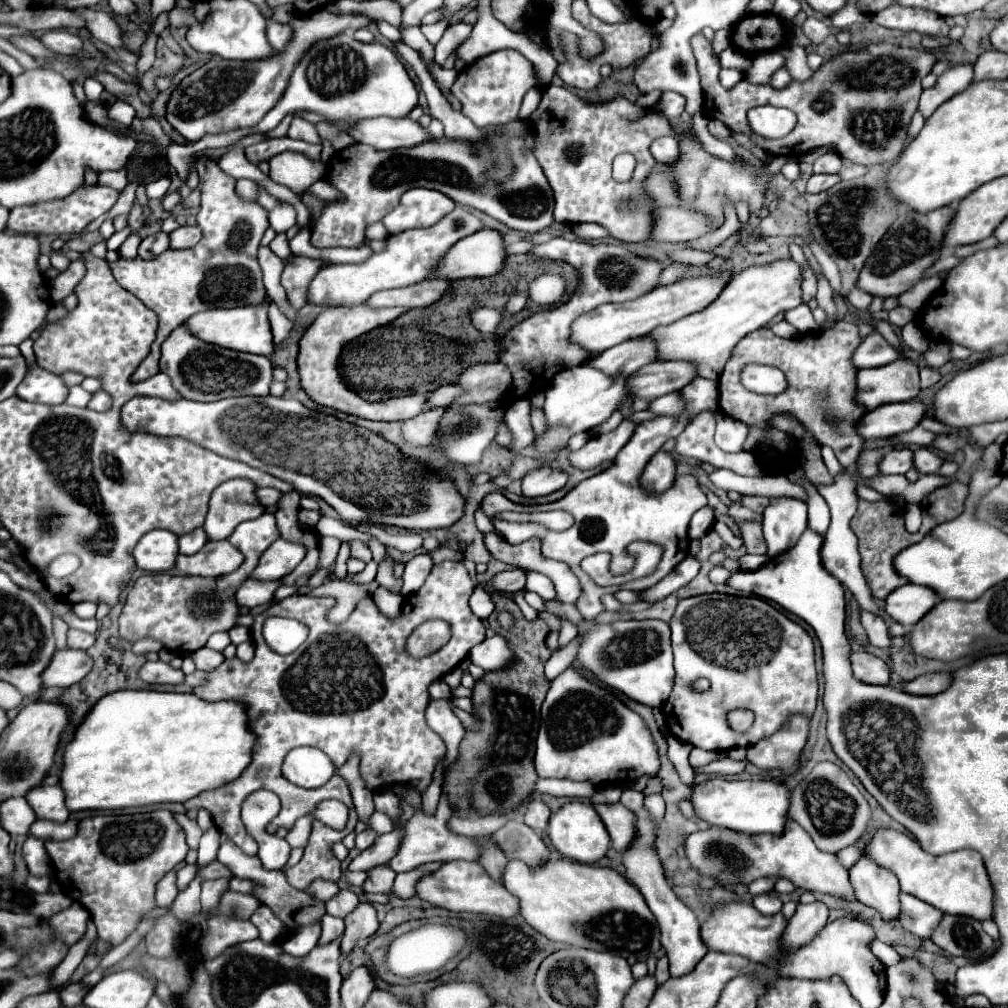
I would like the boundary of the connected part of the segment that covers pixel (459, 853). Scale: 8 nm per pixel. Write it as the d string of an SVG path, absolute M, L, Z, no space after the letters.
M404 786L399 797L410 803L415 808L415 813L412 815L412 819L406 823L406 833L404 833L400 851L394 855L394 859L388 861L388 865L396 873L410 871L410 869L414 869L414 867L418 867L422 863L428 863L428 861L440 861L440 863L450 863L450 861L458 861L458 859L472 861L472 863L480 861L480 857L482 857L480 841L476 837L464 837L464 835L454 833L452 829L448 829L452 809L446 803L446 792L444 790L441 793L440 803L438 803L438 809L436 809L434 815L424 813L422 810L422 797L416 789Z

